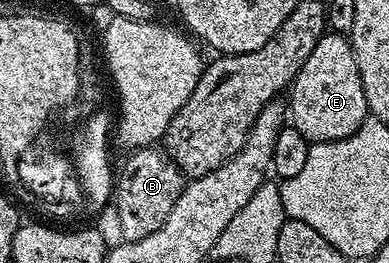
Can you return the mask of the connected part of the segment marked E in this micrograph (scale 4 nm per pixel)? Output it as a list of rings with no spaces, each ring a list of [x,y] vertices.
[[[327,33],[318,41],[315,49],[311,49],[311,57],[303,61],[303,69],[299,69],[293,78],[288,95],[287,115],[291,126],[299,129],[310,144],[351,137],[351,133],[355,133],[359,125],[370,118],[363,81],[359,77],[359,65],[355,65],[353,44],[343,35]]]

